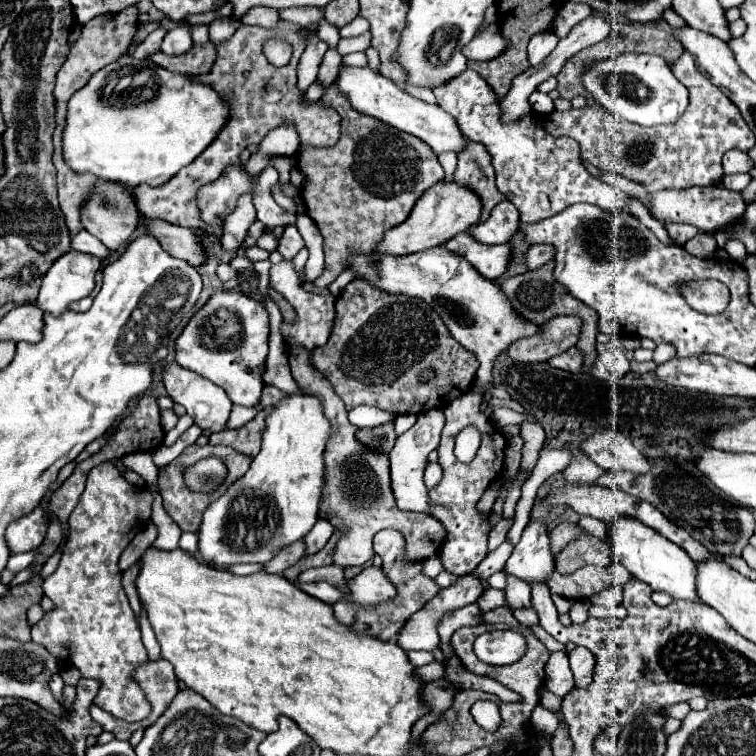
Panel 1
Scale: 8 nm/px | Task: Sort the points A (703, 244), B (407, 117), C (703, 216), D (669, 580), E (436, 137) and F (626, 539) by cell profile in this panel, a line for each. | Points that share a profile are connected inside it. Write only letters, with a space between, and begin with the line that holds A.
A
B E
C
D F

